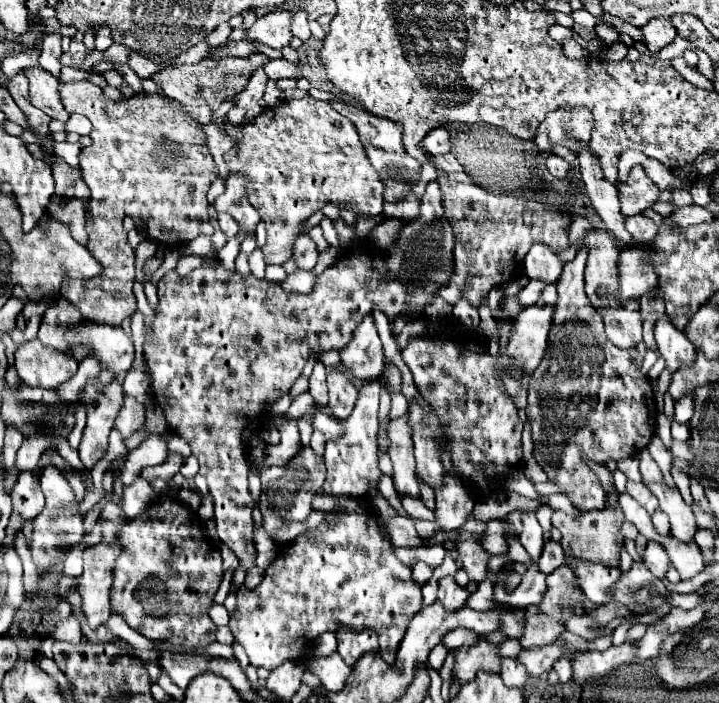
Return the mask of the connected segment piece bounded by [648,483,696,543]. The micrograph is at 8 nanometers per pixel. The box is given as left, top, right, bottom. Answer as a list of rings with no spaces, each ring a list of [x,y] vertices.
[[[650,483],[648,489],[658,497],[660,509],[668,515],[670,519],[670,535],[678,541],[690,543],[694,541],[696,533],[696,519],[692,509],[684,503],[682,495],[678,489],[670,489],[666,483]]]

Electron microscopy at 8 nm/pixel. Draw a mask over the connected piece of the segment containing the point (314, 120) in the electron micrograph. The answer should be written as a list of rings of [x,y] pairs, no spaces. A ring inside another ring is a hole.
[[[304,97],[300,101],[282,101],[276,107],[264,109],[254,121],[244,125],[238,151],[232,149],[224,157],[230,171],[242,171],[248,177],[248,185],[246,185],[248,199],[268,229],[268,239],[266,245],[262,247],[268,265],[282,265],[292,257],[294,239],[304,227],[304,223],[300,221],[308,221],[308,217],[318,209],[322,209],[326,203],[348,207],[350,211],[362,215],[382,213],[382,203],[384,203],[382,183],[376,169],[370,165],[364,153],[364,147],[358,139],[358,131],[354,123],[350,123],[350,119],[334,111],[334,107],[330,107],[328,101]]]

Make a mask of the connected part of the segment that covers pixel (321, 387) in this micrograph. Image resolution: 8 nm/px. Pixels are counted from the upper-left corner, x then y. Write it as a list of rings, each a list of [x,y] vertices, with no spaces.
[[[316,361],[314,371],[310,375],[310,393],[316,403],[326,405],[328,403],[328,389],[326,389],[326,367],[322,361]]]

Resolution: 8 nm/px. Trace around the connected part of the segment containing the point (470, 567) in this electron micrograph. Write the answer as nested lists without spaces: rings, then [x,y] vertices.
[[[472,517],[462,525],[460,539],[456,543],[462,555],[462,567],[466,569],[470,581],[480,583],[488,569],[488,553],[480,547],[480,535],[486,531],[486,523],[478,523]]]

